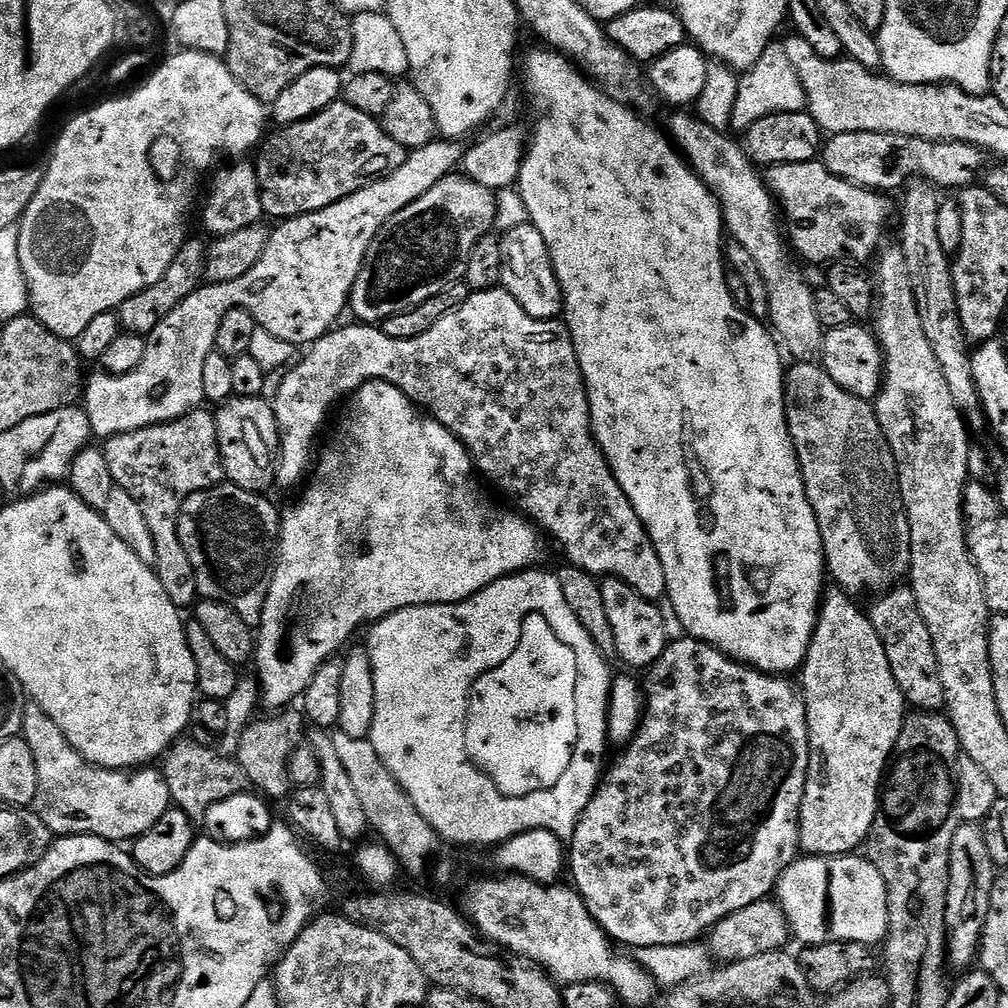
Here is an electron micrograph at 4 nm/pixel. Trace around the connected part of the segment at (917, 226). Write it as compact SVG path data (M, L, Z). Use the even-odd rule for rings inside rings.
M917 179L903 189L902 195L904 209L898 212L901 224L898 246L906 254L906 266L910 266L910 282L914 286L918 314L922 314L922 326L926 326L926 338L930 338L930 346L934 346L938 366L942 366L942 374L946 374L946 386L950 386L950 395L961 413L979 413L981 405L971 368L970 344L956 309L950 256L944 253L944 244L940 241L941 193L928 181Z

